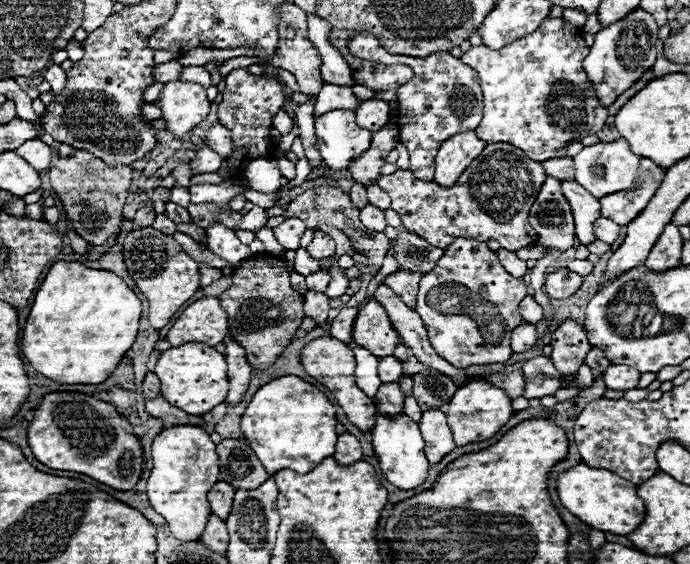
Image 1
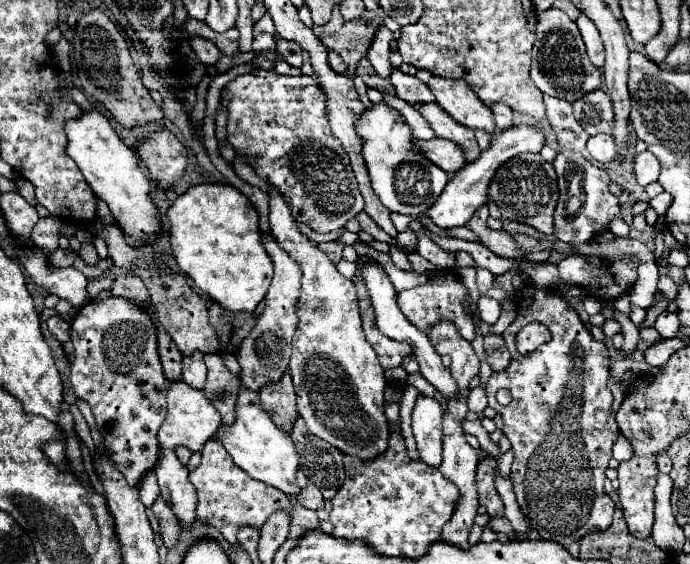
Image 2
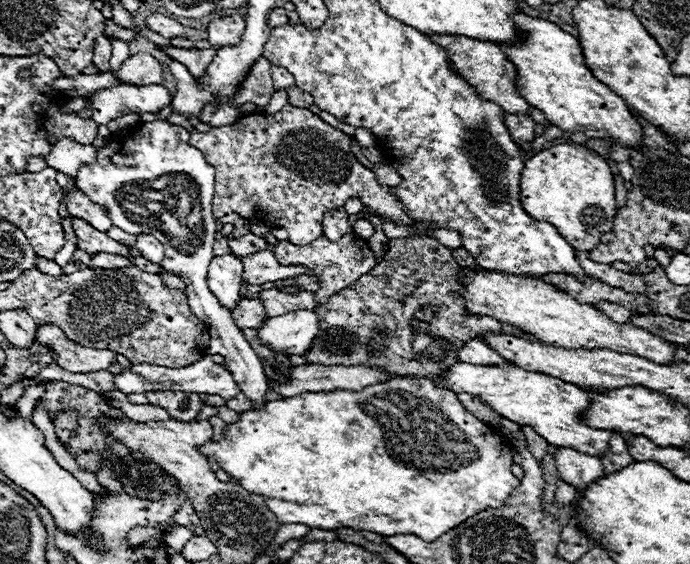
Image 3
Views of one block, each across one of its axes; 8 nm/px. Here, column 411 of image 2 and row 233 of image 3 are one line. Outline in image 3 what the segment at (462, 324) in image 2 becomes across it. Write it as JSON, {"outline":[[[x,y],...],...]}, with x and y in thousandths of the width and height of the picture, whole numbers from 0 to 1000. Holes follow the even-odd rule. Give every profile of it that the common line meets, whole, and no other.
{"outline":[[[412,188],[400,206],[386,202],[359,202],[348,206],[339,220],[307,227],[303,234],[280,234],[275,241],[275,255],[296,270],[301,291],[313,298],[313,337],[310,337],[310,387],[322,387],[325,379],[342,376],[359,390],[386,394],[388,401],[400,404],[409,401],[420,415],[423,433],[449,433],[449,426],[458,426],[467,418],[467,383],[472,372],[493,369],[499,358],[510,348],[522,351],[528,365],[545,372],[554,387],[583,397],[583,401],[600,401],[606,408],[620,408],[620,401],[612,401],[600,390],[594,390],[577,355],[565,355],[571,344],[565,344],[562,330],[551,330],[542,316],[542,305],[528,298],[507,270],[507,241],[499,234],[481,227],[470,213],[464,213],[458,202],[452,202],[443,191],[426,191]]]}

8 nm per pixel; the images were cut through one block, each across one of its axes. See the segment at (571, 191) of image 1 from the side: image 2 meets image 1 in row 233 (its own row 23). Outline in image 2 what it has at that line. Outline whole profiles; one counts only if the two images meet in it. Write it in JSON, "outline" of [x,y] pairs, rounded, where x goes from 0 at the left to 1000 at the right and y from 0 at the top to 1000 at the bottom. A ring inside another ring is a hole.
{"outline":[[[846,25],[838,28],[835,43],[838,43],[838,53],[841,53],[843,67],[846,67],[846,78],[849,78],[849,89],[852,89],[852,103],[858,106],[861,117],[872,121],[872,117],[875,117],[875,78],[872,78],[872,71],[870,71],[867,50],[864,50],[864,46],[858,43],[858,35],[852,35],[852,28],[846,28]]]}

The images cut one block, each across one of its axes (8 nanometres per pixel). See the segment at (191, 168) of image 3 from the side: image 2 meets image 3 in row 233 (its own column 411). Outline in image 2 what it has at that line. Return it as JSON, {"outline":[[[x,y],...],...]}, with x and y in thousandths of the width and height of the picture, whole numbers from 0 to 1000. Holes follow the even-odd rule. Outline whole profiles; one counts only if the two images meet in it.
{"outline":[[[539,184],[536,191],[528,191],[516,209],[516,234],[525,241],[525,277],[536,309],[539,333],[551,358],[565,372],[577,379],[606,383],[614,379],[629,358],[632,348],[643,337],[649,326],[649,309],[626,291],[623,284],[614,284],[609,270],[600,262],[600,234],[591,216],[583,213],[583,202],[571,195],[562,184]],[[600,294],[609,294],[614,305],[614,319],[609,319],[609,305],[600,305]]]}

